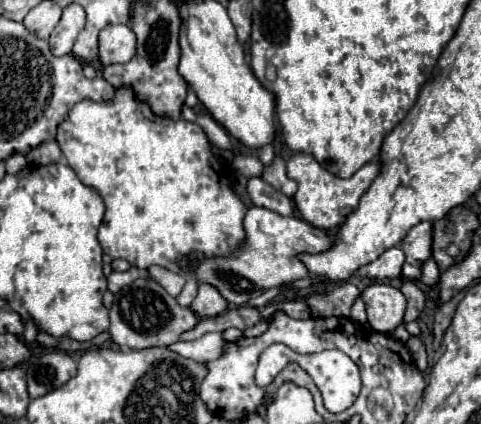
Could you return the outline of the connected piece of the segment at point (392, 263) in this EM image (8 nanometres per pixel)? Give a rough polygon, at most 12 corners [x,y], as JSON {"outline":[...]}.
{"outline":[[399,247],[387,249],[363,265],[363,279],[393,279],[401,275],[405,255]]}

